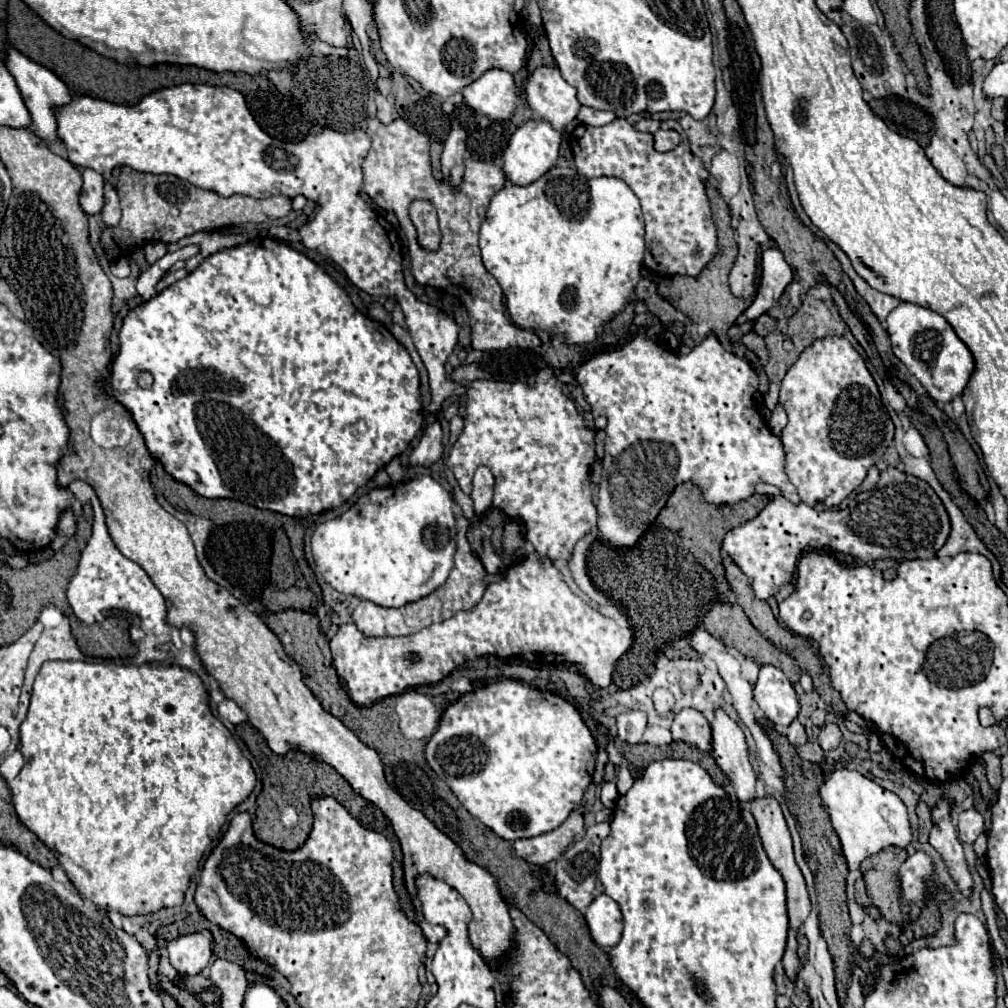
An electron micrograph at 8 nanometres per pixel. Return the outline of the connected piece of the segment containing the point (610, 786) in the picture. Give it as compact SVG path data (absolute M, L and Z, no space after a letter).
M606 782L604 786L602 786L602 804L606 806L606 808L610 808L610 810L614 810L616 808L616 802L618 802L618 798L620 798L620 794L618 794L618 788L616 788L616 782Z

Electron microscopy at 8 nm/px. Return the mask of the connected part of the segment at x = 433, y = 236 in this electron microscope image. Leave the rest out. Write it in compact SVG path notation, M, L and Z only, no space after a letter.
M414 200L410 204L410 218L418 232L418 244L424 250L436 252L440 248L440 228L436 208L428 200Z

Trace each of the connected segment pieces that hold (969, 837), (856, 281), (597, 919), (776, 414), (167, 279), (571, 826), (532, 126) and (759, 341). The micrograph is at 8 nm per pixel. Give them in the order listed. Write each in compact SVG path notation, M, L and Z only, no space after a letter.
M966 810L960 814L960 824L958 824L958 838L962 842L974 844L974 840L984 832L984 818L980 816L978 810Z
M842 268L842 270L844 270L844 272L848 274L848 278L852 280L856 292L868 302L868 306L872 308L872 312L876 314L876 318L884 324L884 322L886 322L886 316L900 304L900 300L898 300L898 298L892 298L892 296L888 296L888 294L882 294L882 292L878 292L878 290L874 290L874 288L870 288L870 286L854 272L854 268Z
M606 894L596 896L584 916L588 922L590 934L598 946L612 948L620 942L622 912L620 912L620 906L612 898L608 898Z
M778 404L776 408L774 408L774 412L772 412L772 416L770 416L770 430L772 430L772 434L774 436L782 436L782 430L784 430L784 426L788 424L788 416L786 416L786 412L784 412L784 408Z
M178 270L178 272L174 272L174 274L166 274L166 276L164 276L164 278L162 278L160 282L158 282L158 286L156 286L156 290L158 290L158 292L162 292L162 290L164 290L164 288L168 288L170 284L174 284L174 282L178 282L178 280L182 280L182 278L184 278L186 274L188 274L186 270Z
M572 812L566 822L546 834L534 836L534 838L522 838L514 842L514 850L520 858L524 858L530 864L544 866L552 860L556 860L566 846L574 840L576 834L584 830L584 818L580 812Z
M528 120L524 122L510 138L506 150L504 150L504 172L506 176L520 186L526 186L534 180L538 180L542 174L546 174L558 160L562 134L554 130L546 120Z
M748 332L748 334L742 338L742 342L744 342L746 348L750 348L762 362L768 360L768 348L766 348L766 342L764 342L762 336L758 336L756 332Z

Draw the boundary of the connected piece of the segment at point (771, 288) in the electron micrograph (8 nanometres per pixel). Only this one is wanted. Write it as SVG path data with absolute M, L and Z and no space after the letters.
M770 248L762 252L762 282L758 286L756 298L752 306L736 320L736 324L742 324L746 320L756 320L758 316L766 314L768 308L772 308L778 298L786 292L788 284L794 280L792 268L786 264L782 252L778 248Z

